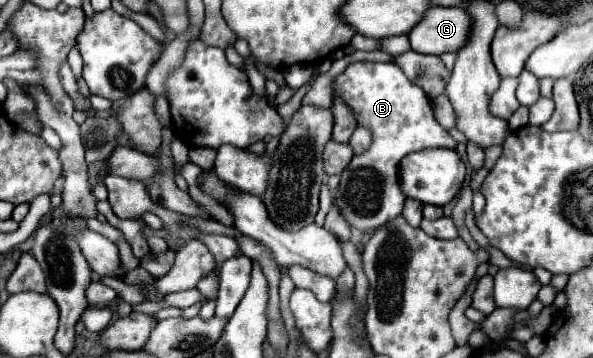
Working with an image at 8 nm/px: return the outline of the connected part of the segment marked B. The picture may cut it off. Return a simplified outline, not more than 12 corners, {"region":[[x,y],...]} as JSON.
{"region":[[356,61],[332,83],[372,145],[336,205],[374,231],[402,213],[400,159],[456,141],[396,63]]}

